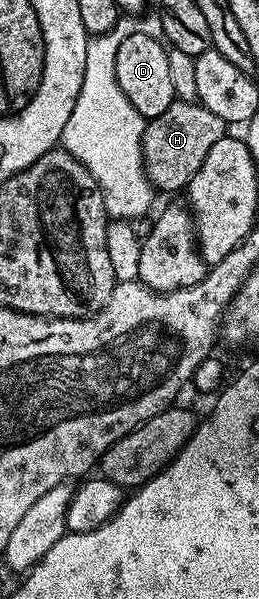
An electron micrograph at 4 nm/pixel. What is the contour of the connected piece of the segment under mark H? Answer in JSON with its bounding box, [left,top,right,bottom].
[142,99,227,193]

